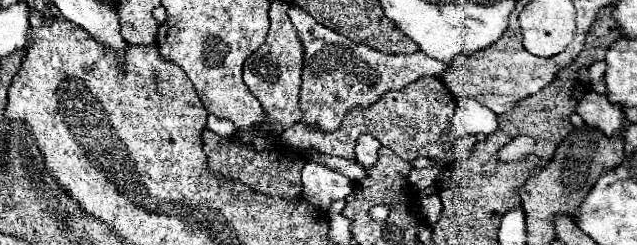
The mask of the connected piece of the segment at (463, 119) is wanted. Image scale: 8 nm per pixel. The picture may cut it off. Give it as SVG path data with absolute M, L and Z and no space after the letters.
M459 100L455 114L449 122L447 136L439 138L441 144L459 140L469 134L493 134L497 130L497 116L475 100Z

